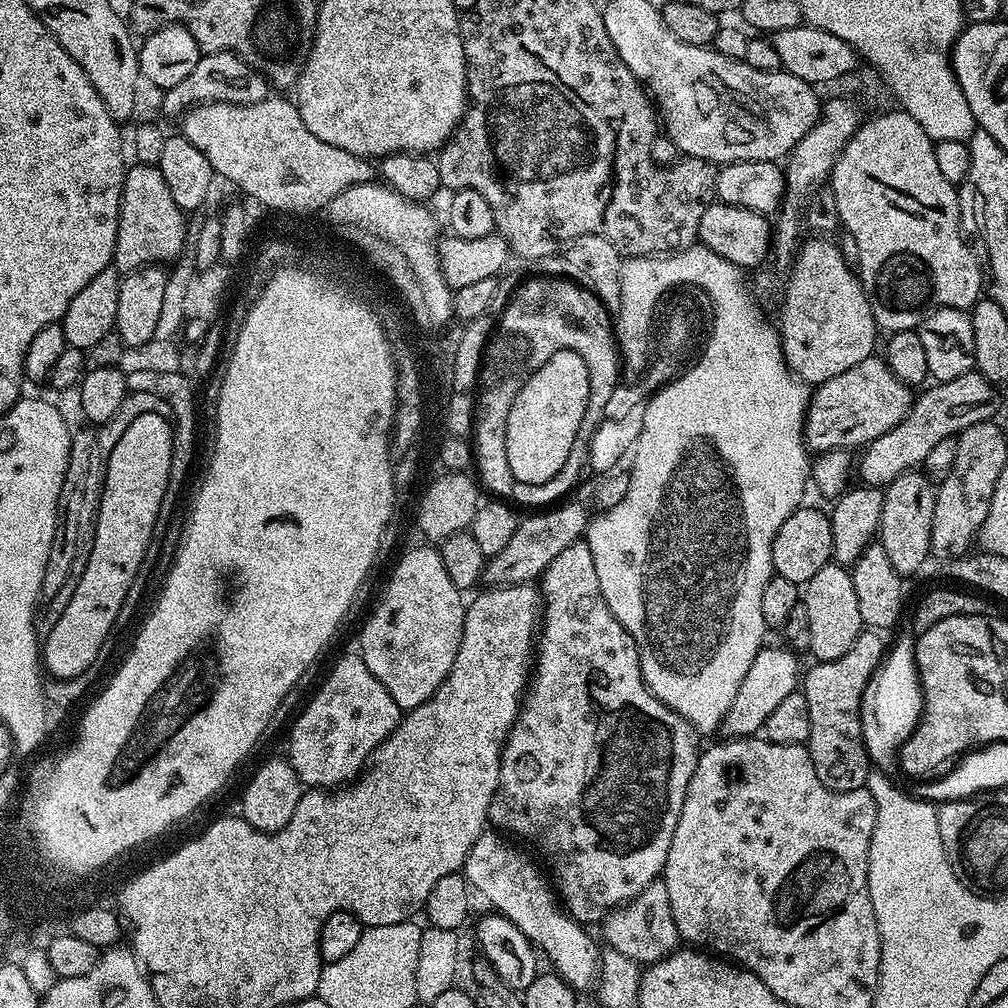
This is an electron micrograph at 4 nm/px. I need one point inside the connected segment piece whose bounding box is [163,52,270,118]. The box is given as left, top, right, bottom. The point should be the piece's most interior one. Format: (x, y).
(221, 77)

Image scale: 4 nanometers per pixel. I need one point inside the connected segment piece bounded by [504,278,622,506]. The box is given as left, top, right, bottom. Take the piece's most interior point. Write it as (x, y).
(589, 318)

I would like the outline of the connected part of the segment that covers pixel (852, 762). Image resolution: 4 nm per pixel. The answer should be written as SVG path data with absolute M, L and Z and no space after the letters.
M865 630L854 638L854 646L842 658L821 660L803 673L802 691L810 709L810 738L808 753L814 762L818 782L835 792L849 792L868 783L870 761L860 711L864 691L886 655L886 643L879 631Z

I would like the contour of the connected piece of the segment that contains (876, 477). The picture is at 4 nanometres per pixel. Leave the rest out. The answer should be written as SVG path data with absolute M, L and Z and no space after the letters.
M978 371L967 372L966 374L958 374L958 378L950 378L949 380L941 380L931 385L933 388L925 387L924 393L917 395L912 401L912 409L906 414L906 418L902 418L902 422L898 422L898 426L894 426L894 430L886 430L886 434L882 434L882 438L874 438L874 442L870 442L859 453L858 456L858 476L861 476L863 483L869 488L884 488L896 481L896 477L901 476L904 472L911 472L919 469L923 465L925 458L934 449L942 439L950 439L960 435L962 430L966 430L966 426L974 426L983 420L992 420L996 412L996 392L997 385L991 384L984 375Z

